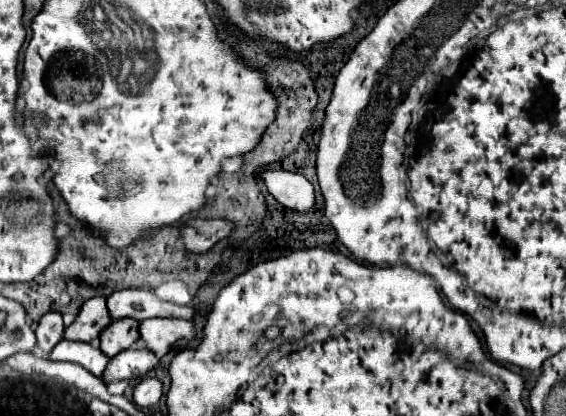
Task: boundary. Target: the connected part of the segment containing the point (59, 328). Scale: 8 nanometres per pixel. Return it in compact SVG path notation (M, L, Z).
M46 313L38 327L36 327L36 339L38 339L38 349L42 353L50 353L54 349L56 343L62 341L62 333L64 333L64 325L62 325L62 313Z

